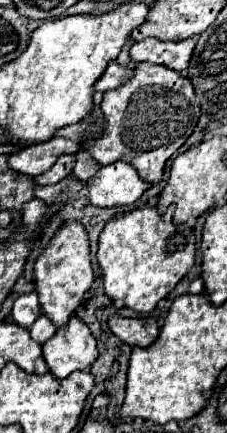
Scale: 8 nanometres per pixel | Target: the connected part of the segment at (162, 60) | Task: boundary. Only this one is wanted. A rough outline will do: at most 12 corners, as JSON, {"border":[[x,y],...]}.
{"border":[[148,38],[132,46],[134,62],[184,72],[194,38],[162,42]]}

